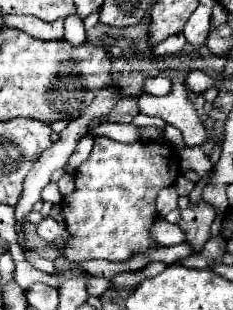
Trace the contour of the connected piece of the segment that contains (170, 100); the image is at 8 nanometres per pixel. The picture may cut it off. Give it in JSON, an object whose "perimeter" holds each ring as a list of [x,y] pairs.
{"perimeter":[[[185,74],[171,80],[171,92],[167,96],[151,96],[151,94],[139,94],[133,96],[133,100],[139,106],[139,112],[147,116],[159,116],[167,124],[179,128],[185,138],[185,146],[201,146],[211,138],[211,132],[201,124],[195,106],[189,100],[187,88],[185,88]]]}

